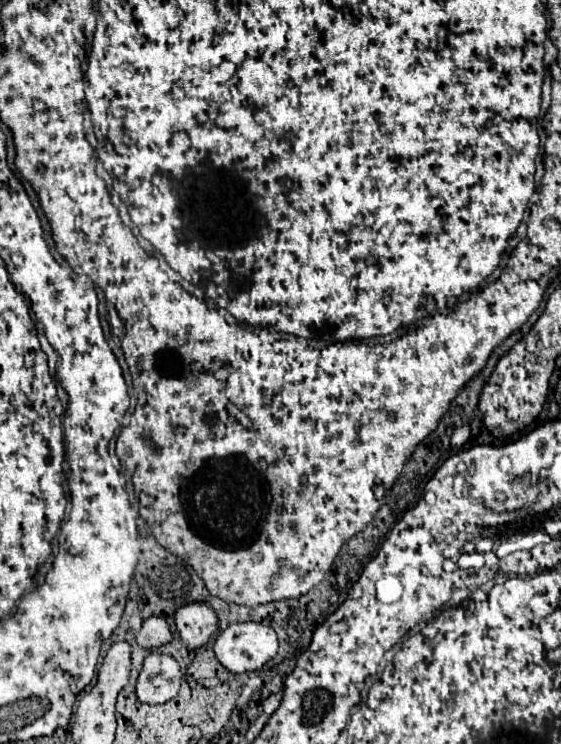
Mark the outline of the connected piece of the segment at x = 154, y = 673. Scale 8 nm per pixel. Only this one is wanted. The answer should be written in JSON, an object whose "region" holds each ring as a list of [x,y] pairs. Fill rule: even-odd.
{"region":[[[151,652],[139,670],[135,694],[145,704],[163,704],[177,696],[181,680],[183,674],[173,656]]]}

